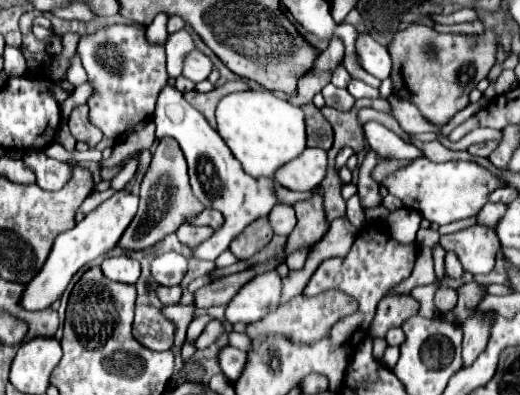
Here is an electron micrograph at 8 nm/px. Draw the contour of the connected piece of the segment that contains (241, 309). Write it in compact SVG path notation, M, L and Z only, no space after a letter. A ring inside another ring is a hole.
M276 271L260 273L254 277L226 307L226 321L228 323L254 323L272 313L280 301L282 281Z

